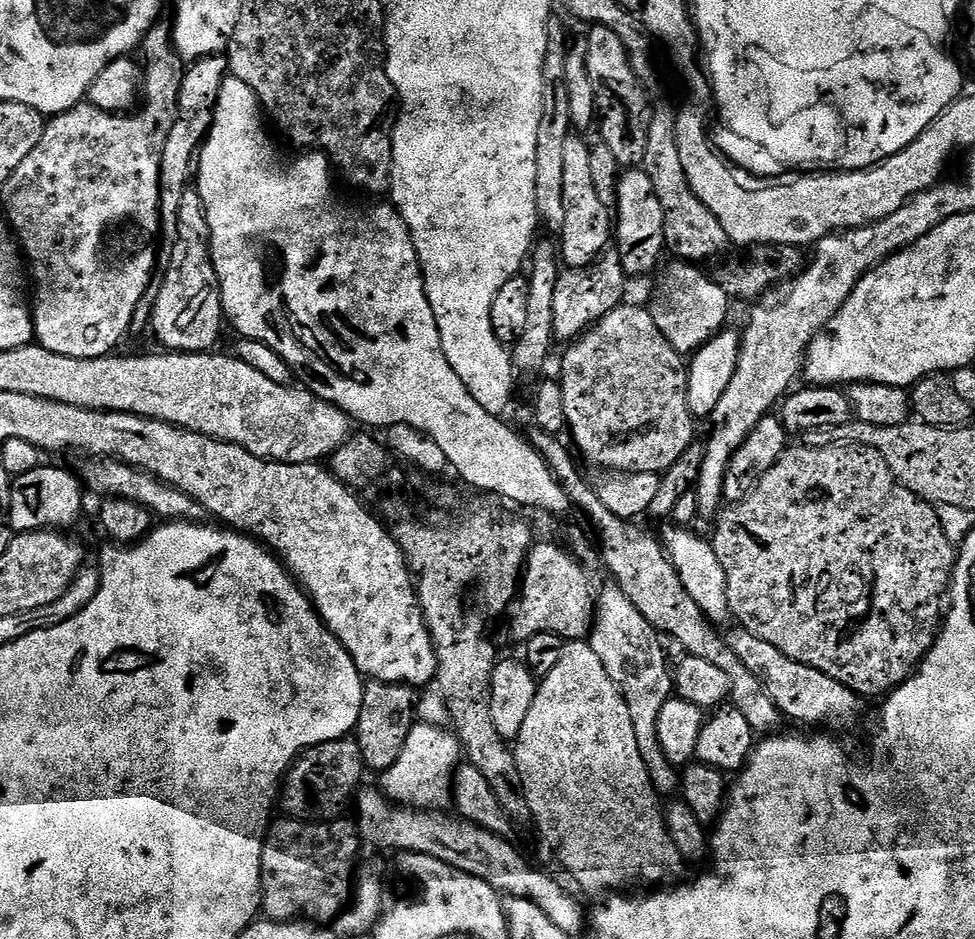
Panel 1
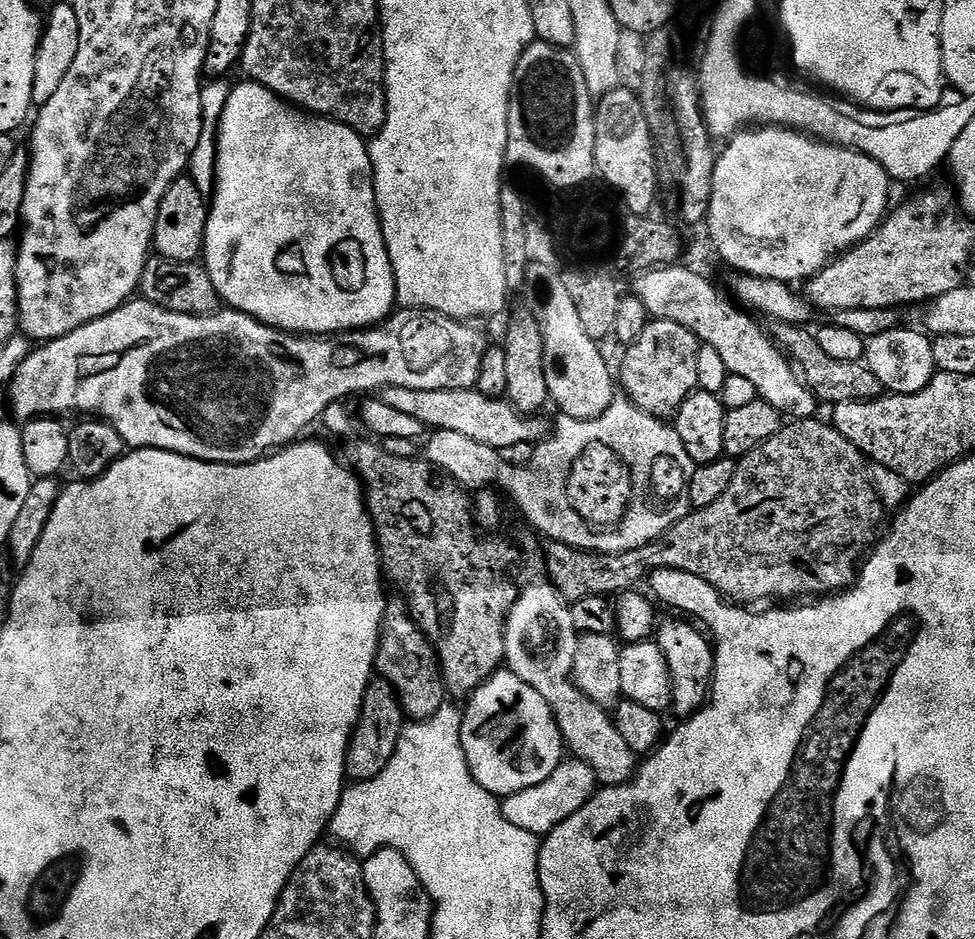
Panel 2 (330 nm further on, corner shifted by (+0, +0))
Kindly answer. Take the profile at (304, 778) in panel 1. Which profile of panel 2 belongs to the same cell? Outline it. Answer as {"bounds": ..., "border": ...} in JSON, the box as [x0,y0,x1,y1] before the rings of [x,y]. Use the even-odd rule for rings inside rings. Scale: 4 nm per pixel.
{"bounds":[344,678,406,782],"border":[[[379,678],[372,679],[364,695],[360,721],[356,723],[352,741],[348,743],[348,757],[344,767],[347,779],[359,782],[378,778],[378,774],[382,774],[382,770],[390,766],[390,758],[394,758],[394,750],[398,750],[398,738],[402,738],[405,727],[406,717],[394,686]]]}

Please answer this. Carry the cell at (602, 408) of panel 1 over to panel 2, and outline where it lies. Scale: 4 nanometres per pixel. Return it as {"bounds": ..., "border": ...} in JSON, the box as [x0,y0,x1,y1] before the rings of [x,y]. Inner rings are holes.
{"bounds":[618,320,701,421],"border":[[[652,320],[642,330],[642,338],[638,338],[634,343],[627,345],[624,356],[624,365],[618,368],[618,384],[622,389],[623,395],[632,401],[634,406],[638,406],[646,414],[656,416],[659,420],[667,421],[675,417],[682,402],[691,396],[700,387],[698,382],[698,354],[701,350],[701,343],[698,337],[686,326],[678,326],[678,322],[666,322],[665,320]]]}

